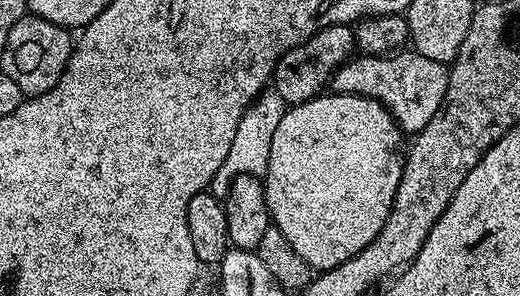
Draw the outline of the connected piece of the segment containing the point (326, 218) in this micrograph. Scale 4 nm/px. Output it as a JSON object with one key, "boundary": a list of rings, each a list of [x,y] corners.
{"boundary":[[[323,92],[312,100],[301,102],[299,106],[292,106],[287,109],[284,120],[280,120],[280,124],[276,128],[276,136],[272,136],[270,159],[264,175],[266,203],[270,209],[273,225],[277,226],[280,232],[284,232],[288,244],[292,244],[292,248],[296,248],[296,253],[299,256],[304,256],[304,260],[315,271],[331,270],[340,264],[344,264],[348,259],[356,257],[364,247],[372,245],[375,236],[380,232],[380,228],[384,228],[398,191],[398,185],[402,179],[402,164],[404,161],[402,138],[404,139],[403,131],[398,129],[398,124],[394,121],[393,116],[380,103],[371,98],[361,98],[355,94]]]}

